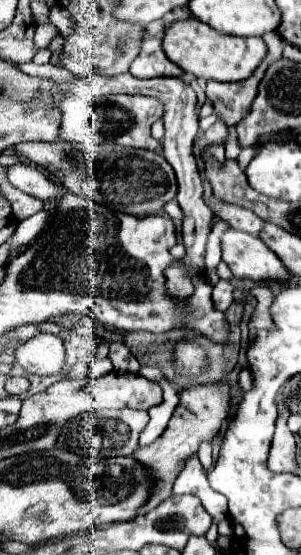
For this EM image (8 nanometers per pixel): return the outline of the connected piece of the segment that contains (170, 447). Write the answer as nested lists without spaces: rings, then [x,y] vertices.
[[[220,380],[220,382],[212,382],[212,384],[188,386],[178,392],[178,398],[180,398],[180,402],[178,402],[162,438],[158,438],[154,444],[138,448],[134,452],[134,458],[138,458],[138,462],[142,462],[142,466],[146,466],[146,470],[150,470],[150,474],[154,474],[154,482],[158,482],[158,486],[154,486],[154,494],[150,494],[150,498],[146,500],[146,506],[142,506],[142,510],[138,514],[146,514],[146,512],[154,510],[162,500],[166,500],[170,496],[172,484],[174,484],[176,476],[184,470],[186,460],[196,456],[202,442],[212,442],[216,438],[216,434],[220,432],[222,424],[228,418],[228,408],[230,408],[232,396],[230,396],[230,386],[224,380]]]

